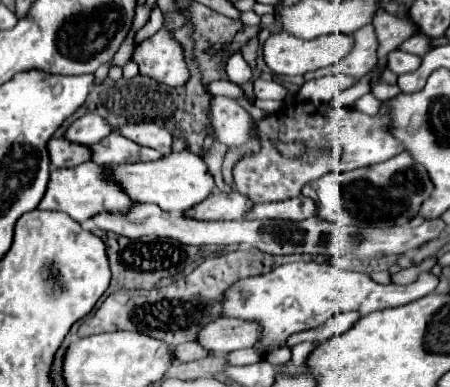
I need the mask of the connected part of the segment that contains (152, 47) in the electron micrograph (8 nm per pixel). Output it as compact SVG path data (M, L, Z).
M160 30L152 38L136 46L132 58L138 62L140 72L154 78L156 82L180 86L188 80L182 48L178 42L172 40L168 30Z

